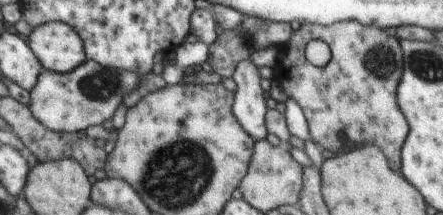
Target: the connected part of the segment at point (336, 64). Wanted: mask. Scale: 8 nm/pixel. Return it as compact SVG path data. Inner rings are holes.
M343 20L328 26L301 22L300 27L292 31L291 37L284 47L283 57L278 61L281 64L279 77L283 77L283 71L287 73L287 69L297 65L299 71L295 71L295 73L301 73L301 77L307 77L309 85L307 87L303 87L303 85L301 87L285 87L283 81L280 81L279 86L287 94L287 97L300 105L308 123L311 140L321 150L327 149L333 153L342 153L344 150L357 146L377 145L385 153L389 167L399 173L401 145L403 145L407 131L409 131L407 121L395 103L395 91L397 91L399 80L402 79L403 69L403 50L400 43L398 37L391 35L387 30L366 26L357 20ZM311 39L322 39L330 47L331 59L323 67L307 65L305 46Z

